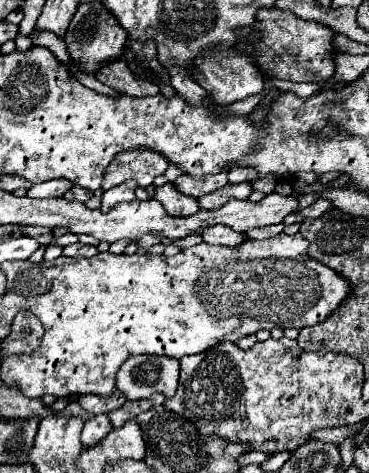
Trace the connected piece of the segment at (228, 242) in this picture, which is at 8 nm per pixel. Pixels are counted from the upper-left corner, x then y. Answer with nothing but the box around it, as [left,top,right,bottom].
[202,224,246,246]

